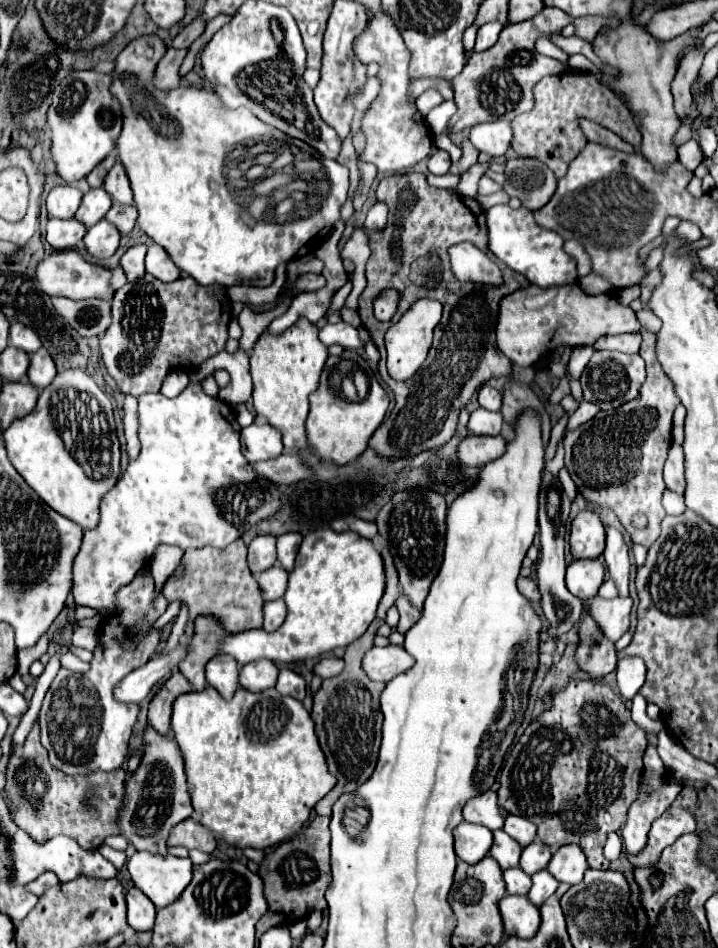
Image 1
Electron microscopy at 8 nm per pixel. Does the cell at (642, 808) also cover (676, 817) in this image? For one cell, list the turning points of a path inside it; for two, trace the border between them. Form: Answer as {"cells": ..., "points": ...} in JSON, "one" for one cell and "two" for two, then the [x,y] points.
{"cells":"two","points":[[626,855],[639,855],[644,850],[648,842],[652,823],[671,808]]}

